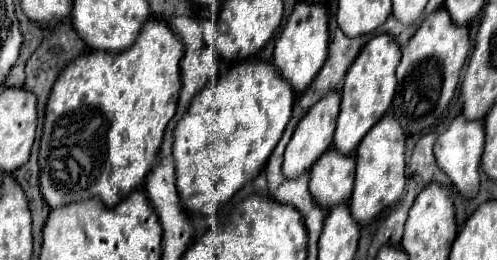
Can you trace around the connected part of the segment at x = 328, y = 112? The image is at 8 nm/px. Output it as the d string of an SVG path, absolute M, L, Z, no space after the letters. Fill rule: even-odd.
M329 92L327 96L323 96L317 104L313 104L313 110L309 110L301 122L297 124L287 148L285 148L285 156L283 156L283 172L285 176L289 178L295 178L303 172L307 172L317 156L321 156L333 142L333 132L335 132L335 120L337 120L337 114L339 114L339 102L341 102L341 96L339 92Z

